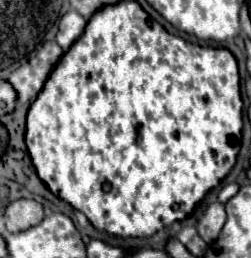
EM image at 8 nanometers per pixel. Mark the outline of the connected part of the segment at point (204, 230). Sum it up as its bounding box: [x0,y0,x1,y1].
[198,202,226,242]

